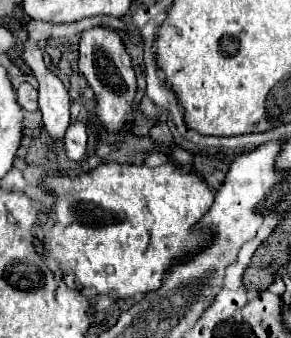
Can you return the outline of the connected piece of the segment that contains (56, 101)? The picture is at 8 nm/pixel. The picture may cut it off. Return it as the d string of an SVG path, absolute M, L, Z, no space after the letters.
M28 38L22 52L24 62L32 68L38 80L38 104L42 110L42 121L46 130L54 140L60 140L70 124L70 96L58 76L54 76L46 64L42 50L38 48L36 40Z

